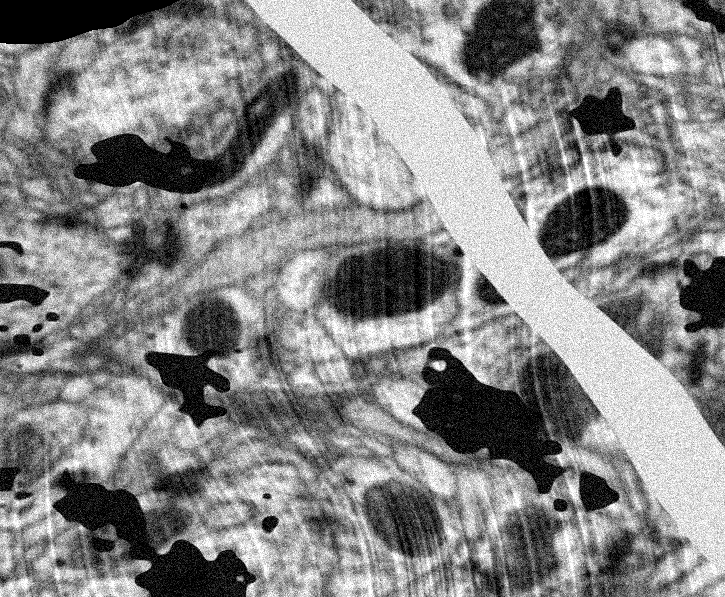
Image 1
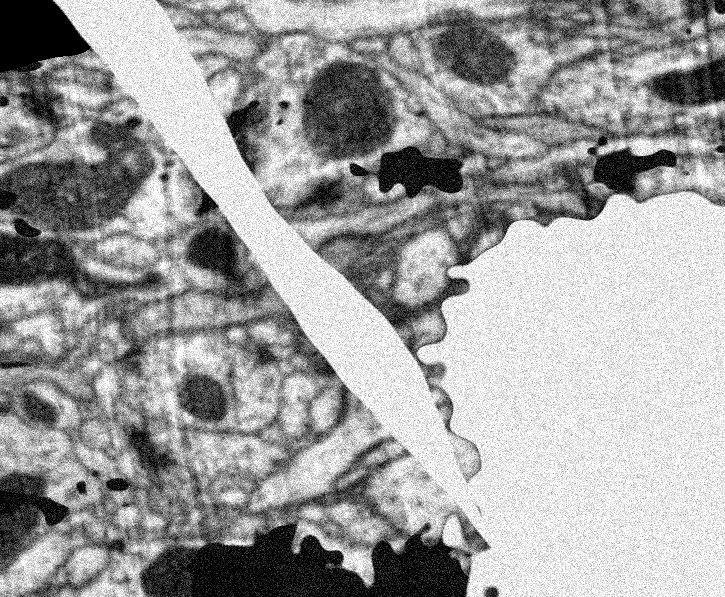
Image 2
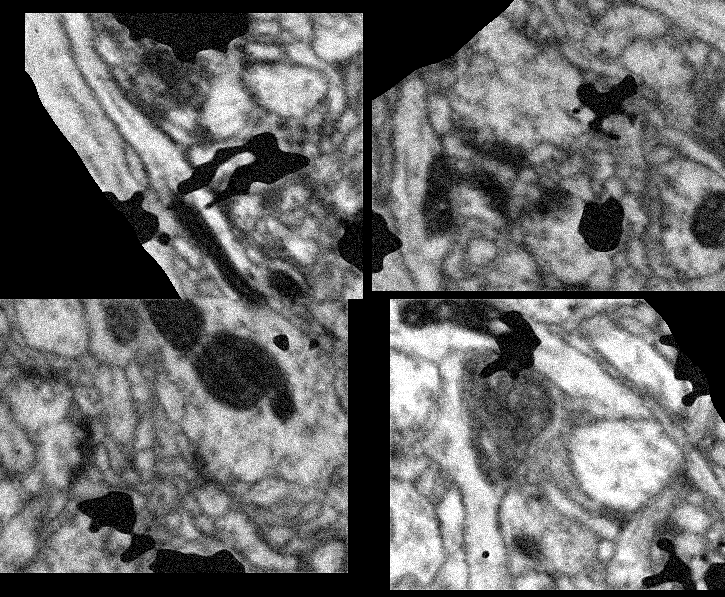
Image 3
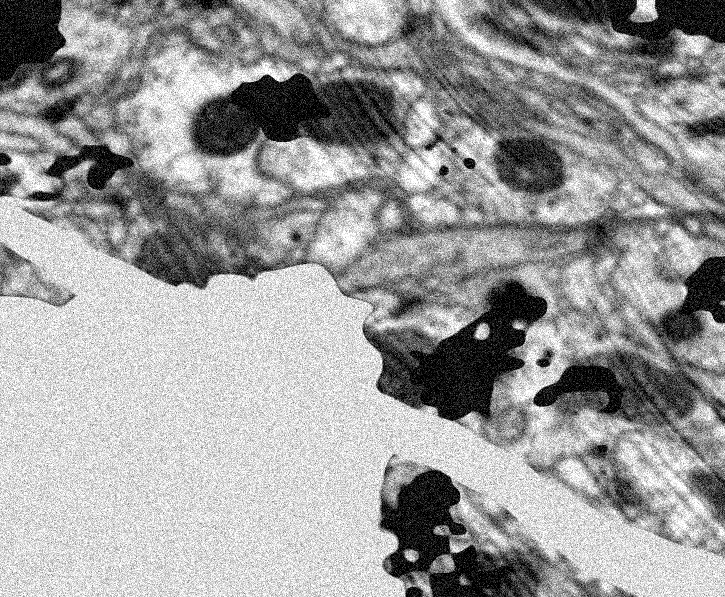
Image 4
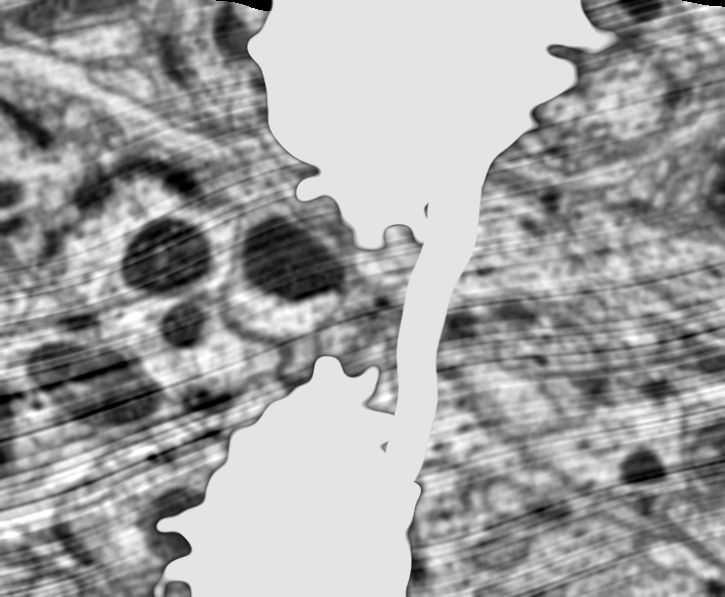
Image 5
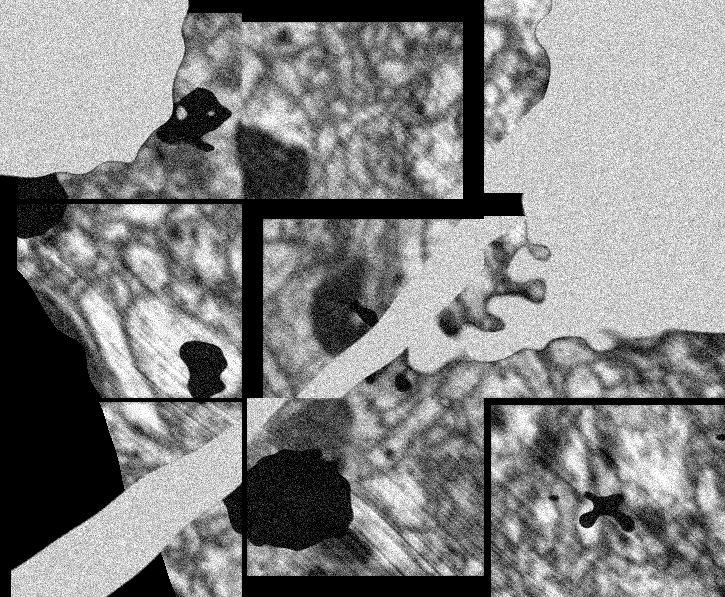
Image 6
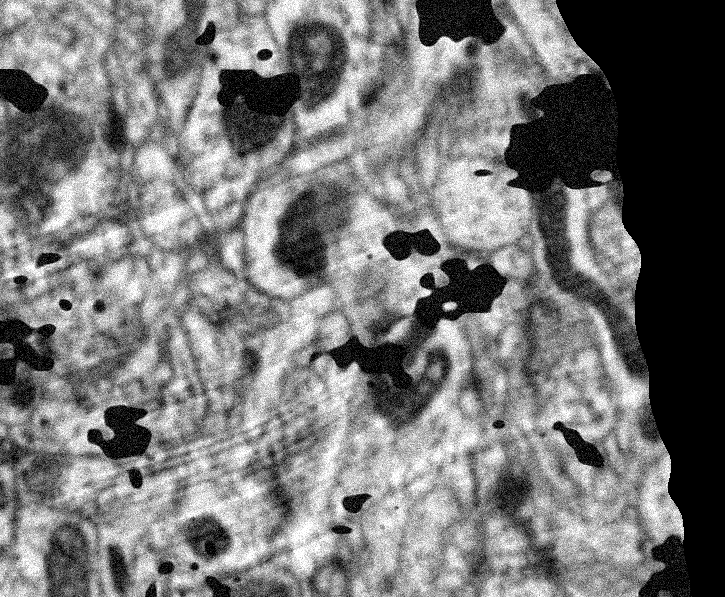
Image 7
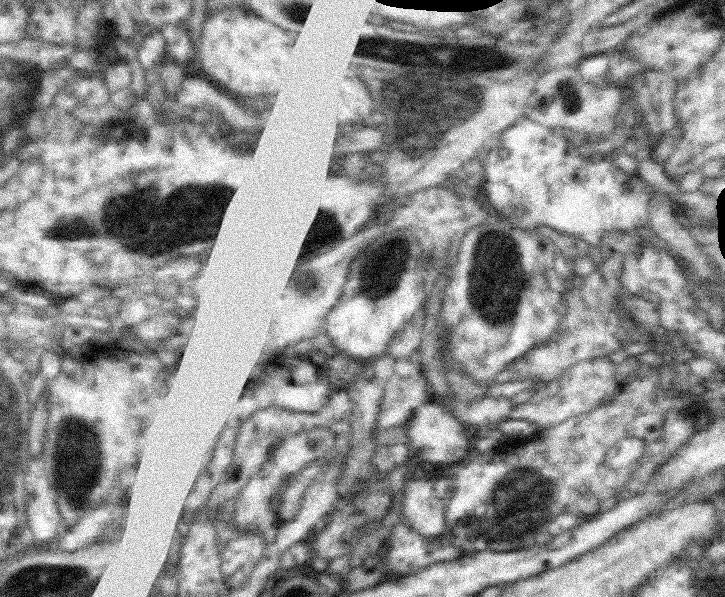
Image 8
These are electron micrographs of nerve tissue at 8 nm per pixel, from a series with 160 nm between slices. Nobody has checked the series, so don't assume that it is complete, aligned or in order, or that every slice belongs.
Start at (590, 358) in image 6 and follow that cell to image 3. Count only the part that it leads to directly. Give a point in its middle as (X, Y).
(415, 549)

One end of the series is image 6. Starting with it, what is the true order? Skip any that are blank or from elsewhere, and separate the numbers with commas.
6, 3, 8, 7, 5, 1, 4, 2

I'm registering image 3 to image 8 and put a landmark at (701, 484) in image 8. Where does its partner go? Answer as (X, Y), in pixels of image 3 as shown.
(393, 222)

